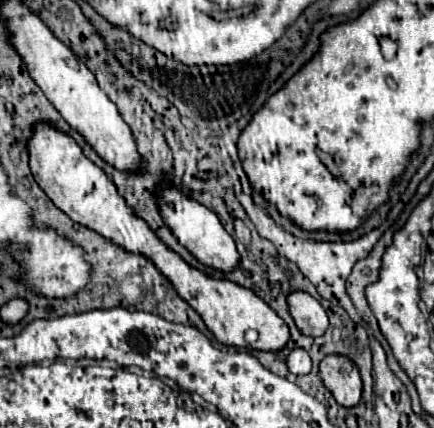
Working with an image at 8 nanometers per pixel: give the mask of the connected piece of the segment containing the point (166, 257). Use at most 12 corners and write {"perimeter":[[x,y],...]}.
{"perimeter":[[37,122],[33,178],[73,222],[147,256],[221,344],[281,350],[253,290],[187,264],[69,134]]}

